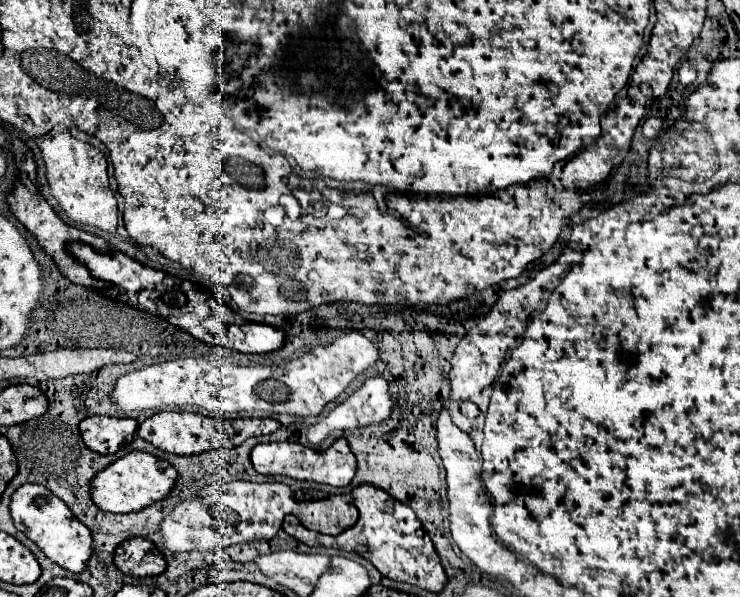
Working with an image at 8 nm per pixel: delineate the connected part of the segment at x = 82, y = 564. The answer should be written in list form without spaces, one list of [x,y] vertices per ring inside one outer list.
[[[40,484],[20,486],[12,496],[10,512],[16,528],[22,530],[34,544],[38,544],[52,562],[68,572],[84,572],[88,568],[88,560],[92,556],[92,534],[80,520],[76,520],[76,516],[72,522],[70,508],[48,488]]]

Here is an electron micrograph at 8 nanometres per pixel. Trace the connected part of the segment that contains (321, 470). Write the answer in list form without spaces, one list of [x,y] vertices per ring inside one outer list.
[[[346,438],[336,440],[328,450],[314,450],[294,442],[274,442],[258,444],[252,454],[252,464],[256,472],[266,476],[290,476],[296,480],[312,480],[330,486],[348,486],[356,474],[356,458],[346,442]]]

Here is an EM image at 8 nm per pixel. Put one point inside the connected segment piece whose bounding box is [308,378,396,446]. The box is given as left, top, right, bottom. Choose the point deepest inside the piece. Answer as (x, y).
(373, 403)

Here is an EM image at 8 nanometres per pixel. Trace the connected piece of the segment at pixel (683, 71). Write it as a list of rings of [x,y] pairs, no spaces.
[[[682,62],[678,74],[680,74],[680,84],[682,86],[690,86],[696,80],[696,70],[688,62]]]

